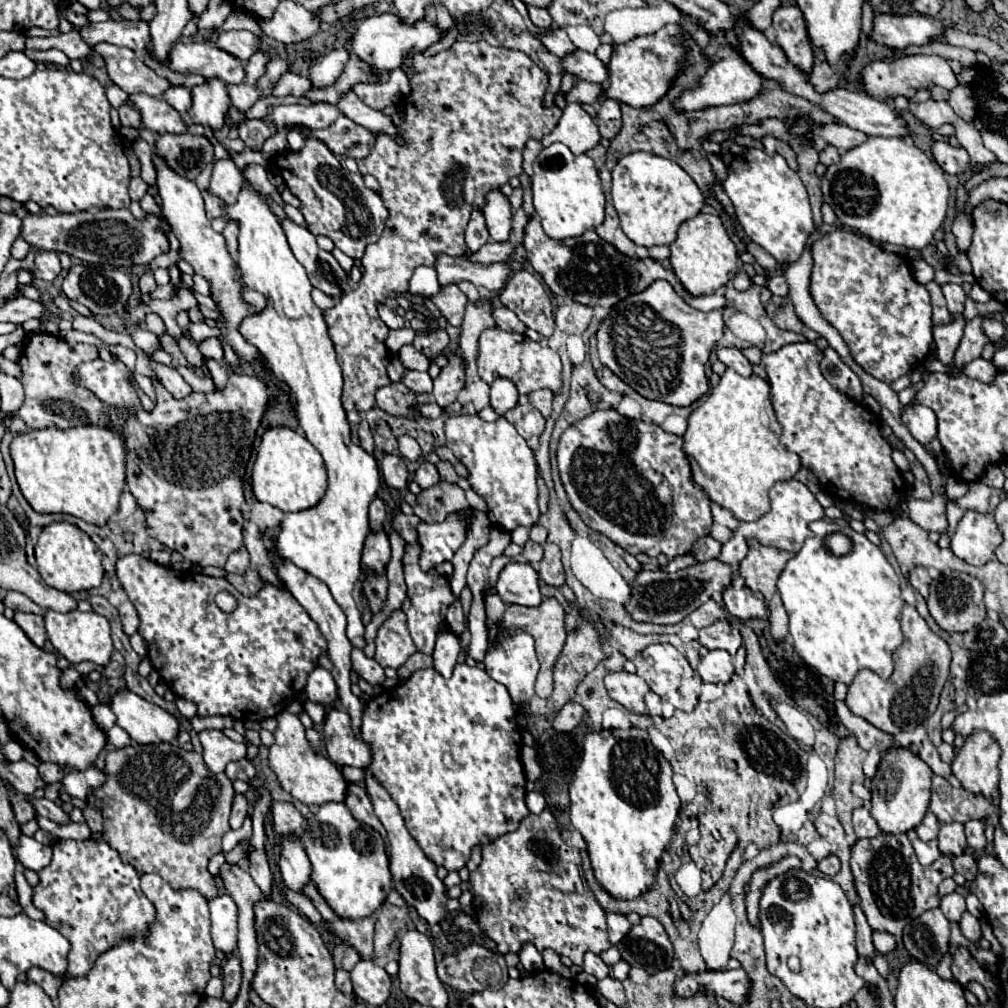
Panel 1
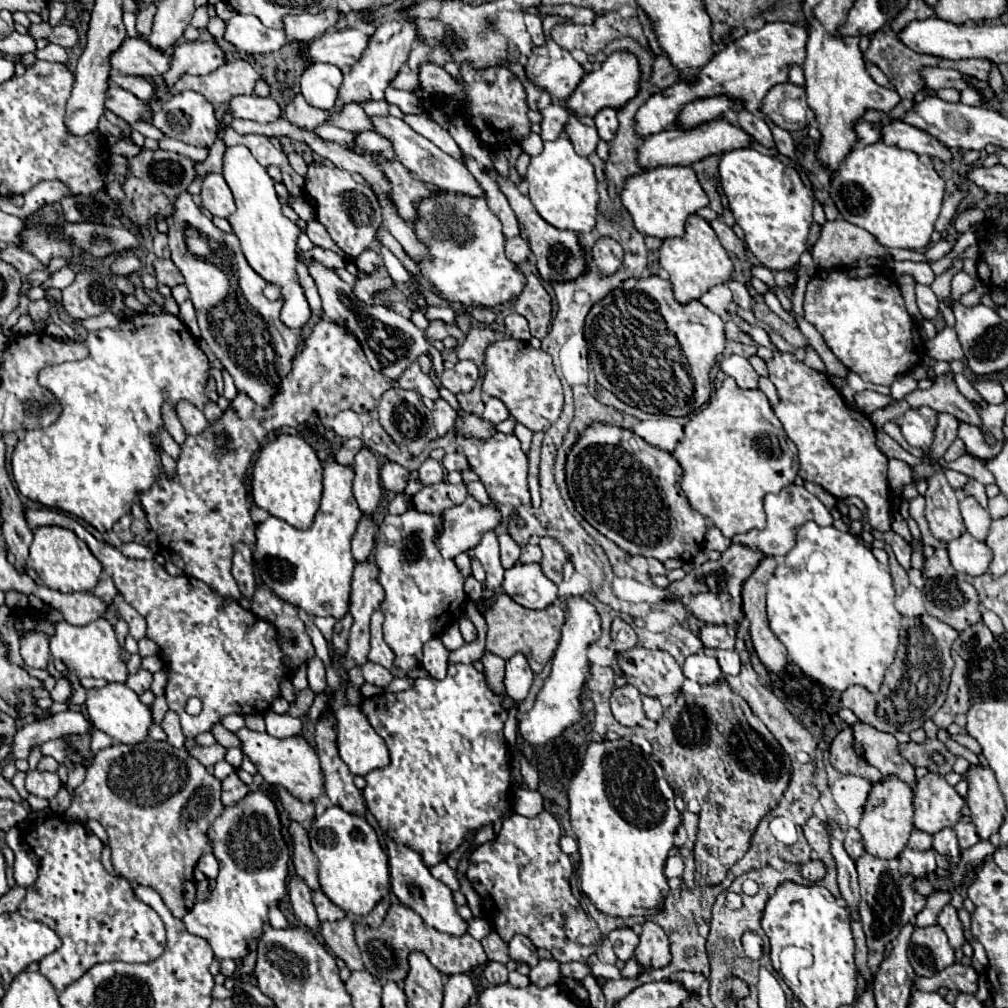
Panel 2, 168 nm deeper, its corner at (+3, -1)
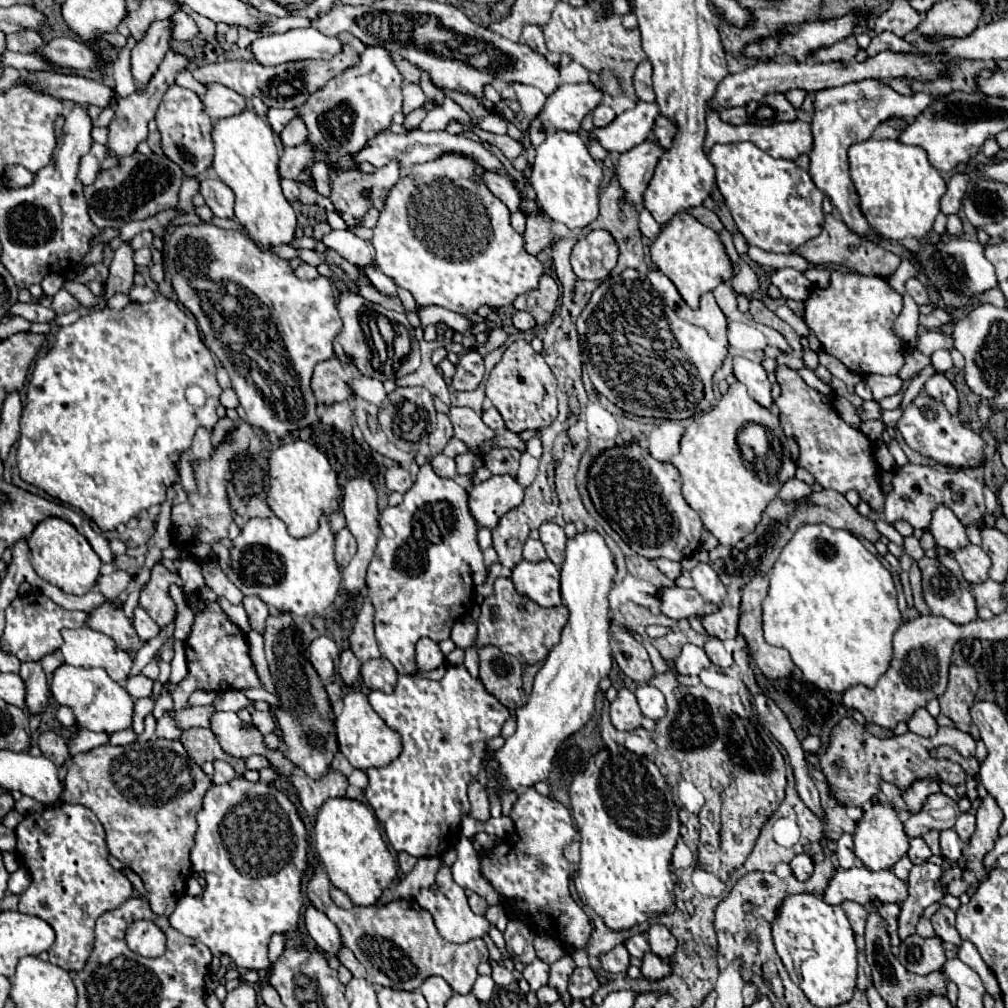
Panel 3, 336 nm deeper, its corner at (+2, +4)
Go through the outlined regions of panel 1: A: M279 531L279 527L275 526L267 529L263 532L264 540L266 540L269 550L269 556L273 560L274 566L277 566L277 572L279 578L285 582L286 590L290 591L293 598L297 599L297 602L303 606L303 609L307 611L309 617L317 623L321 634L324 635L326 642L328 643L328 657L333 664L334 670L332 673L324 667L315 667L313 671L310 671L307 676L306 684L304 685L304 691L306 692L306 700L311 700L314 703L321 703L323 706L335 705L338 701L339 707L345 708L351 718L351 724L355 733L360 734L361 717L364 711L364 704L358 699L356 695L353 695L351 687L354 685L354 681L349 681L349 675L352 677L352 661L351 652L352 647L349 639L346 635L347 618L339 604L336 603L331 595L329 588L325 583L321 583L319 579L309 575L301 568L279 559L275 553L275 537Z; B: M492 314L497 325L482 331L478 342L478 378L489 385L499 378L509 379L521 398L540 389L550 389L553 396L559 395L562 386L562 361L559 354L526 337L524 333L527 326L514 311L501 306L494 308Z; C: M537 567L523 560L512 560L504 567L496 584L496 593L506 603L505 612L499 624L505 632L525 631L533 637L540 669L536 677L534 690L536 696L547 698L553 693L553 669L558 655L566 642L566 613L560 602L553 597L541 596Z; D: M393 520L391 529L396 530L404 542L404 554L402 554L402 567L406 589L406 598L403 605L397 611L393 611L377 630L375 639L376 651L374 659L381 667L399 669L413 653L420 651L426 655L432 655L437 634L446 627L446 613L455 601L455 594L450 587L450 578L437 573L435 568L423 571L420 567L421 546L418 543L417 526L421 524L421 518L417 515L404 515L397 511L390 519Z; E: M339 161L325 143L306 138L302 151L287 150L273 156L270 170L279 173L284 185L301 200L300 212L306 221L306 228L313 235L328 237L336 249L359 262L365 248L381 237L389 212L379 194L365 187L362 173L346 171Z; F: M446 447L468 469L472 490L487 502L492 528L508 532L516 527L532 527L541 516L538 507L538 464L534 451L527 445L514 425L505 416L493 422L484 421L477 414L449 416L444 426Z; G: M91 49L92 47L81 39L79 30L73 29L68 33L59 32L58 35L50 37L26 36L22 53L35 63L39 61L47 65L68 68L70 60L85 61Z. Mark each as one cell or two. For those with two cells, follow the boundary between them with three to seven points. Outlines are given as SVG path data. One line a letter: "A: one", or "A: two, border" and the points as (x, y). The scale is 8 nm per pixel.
A: two, border (332, 673), (331, 675), (337, 688), (338, 700)
B: two, border (496, 326), (510, 332), (521, 332), (523, 334)
C: two, border (544, 598), (536, 606), (515, 603), (506, 604)
D: two, border (400, 607), (405, 615), (408, 633), (417, 650)
E: one
F: one
G: two, border (25, 48), (37, 50), (56, 48), (70, 59)

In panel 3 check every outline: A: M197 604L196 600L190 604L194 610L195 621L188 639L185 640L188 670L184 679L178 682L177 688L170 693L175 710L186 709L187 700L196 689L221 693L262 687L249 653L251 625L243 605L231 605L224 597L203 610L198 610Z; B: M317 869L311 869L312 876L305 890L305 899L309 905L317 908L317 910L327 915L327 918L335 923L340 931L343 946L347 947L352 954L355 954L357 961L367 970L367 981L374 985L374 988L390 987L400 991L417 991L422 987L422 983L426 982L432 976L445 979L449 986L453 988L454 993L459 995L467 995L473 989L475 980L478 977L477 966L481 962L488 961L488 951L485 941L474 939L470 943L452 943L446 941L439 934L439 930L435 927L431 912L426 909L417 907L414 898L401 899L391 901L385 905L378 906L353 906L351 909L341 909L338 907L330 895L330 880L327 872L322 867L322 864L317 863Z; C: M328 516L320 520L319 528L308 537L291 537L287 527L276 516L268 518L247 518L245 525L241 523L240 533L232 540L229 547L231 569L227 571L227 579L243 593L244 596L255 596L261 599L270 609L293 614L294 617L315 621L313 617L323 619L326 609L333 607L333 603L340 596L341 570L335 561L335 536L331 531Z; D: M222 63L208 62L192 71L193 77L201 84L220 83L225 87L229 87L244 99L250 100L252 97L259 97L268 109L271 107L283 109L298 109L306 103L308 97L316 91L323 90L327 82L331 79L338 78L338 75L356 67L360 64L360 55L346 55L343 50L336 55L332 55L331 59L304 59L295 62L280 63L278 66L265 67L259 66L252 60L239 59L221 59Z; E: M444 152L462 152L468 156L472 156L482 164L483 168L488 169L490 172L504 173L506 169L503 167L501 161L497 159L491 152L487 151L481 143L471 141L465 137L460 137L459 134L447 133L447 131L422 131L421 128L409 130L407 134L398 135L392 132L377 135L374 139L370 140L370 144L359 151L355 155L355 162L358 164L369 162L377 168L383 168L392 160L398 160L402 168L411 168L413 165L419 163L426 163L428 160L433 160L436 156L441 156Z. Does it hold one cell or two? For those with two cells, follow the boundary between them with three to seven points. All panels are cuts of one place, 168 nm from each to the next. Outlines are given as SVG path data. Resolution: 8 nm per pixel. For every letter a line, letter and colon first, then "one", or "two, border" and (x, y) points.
A: two, border (218, 603), (217, 605), (223, 613), (242, 632), (248, 642)
B: one
C: one
D: one
E: one

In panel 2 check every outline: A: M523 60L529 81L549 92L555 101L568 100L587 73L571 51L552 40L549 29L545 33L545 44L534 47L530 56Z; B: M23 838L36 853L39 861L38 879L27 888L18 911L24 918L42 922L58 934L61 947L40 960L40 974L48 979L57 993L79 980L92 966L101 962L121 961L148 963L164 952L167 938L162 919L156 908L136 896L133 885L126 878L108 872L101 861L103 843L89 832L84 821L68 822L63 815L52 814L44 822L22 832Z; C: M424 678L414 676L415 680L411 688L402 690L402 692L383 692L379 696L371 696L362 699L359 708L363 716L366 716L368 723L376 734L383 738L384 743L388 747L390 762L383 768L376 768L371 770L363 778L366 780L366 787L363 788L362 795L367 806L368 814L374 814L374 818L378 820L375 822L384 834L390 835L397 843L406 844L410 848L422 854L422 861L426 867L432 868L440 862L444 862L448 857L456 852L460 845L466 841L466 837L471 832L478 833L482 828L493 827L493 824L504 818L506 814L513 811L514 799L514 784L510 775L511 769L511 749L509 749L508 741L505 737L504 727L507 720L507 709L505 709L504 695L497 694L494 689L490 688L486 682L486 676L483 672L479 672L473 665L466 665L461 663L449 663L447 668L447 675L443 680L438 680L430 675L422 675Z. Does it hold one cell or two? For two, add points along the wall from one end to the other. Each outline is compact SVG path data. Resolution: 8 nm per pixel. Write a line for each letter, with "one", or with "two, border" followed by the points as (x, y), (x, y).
A: one
B: one
C: one

